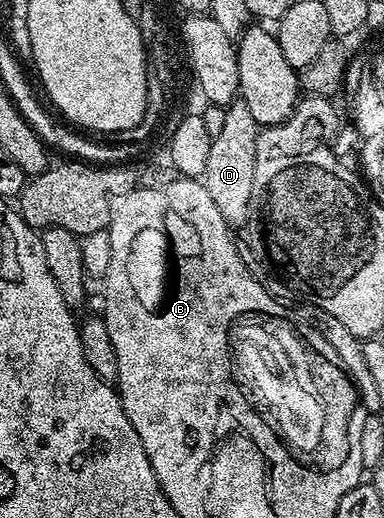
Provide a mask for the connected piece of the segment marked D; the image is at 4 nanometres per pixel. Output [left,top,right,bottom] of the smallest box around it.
[203,101,259,229]

